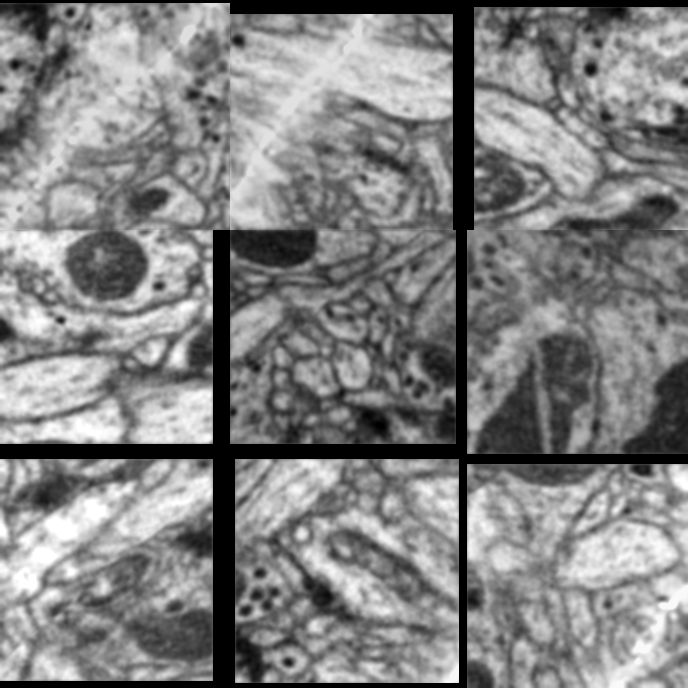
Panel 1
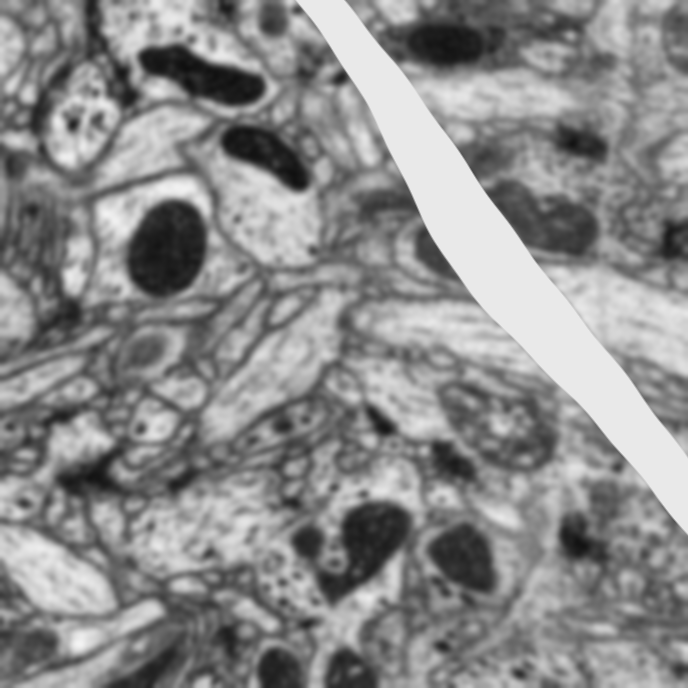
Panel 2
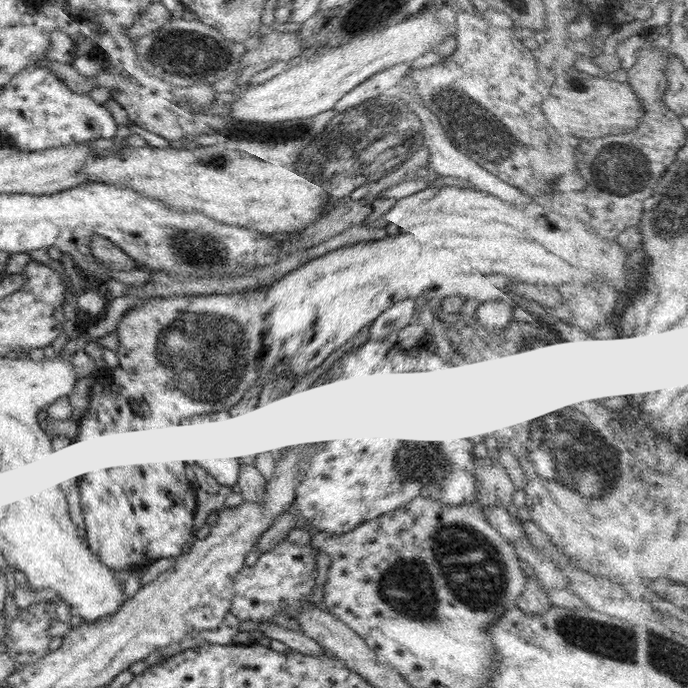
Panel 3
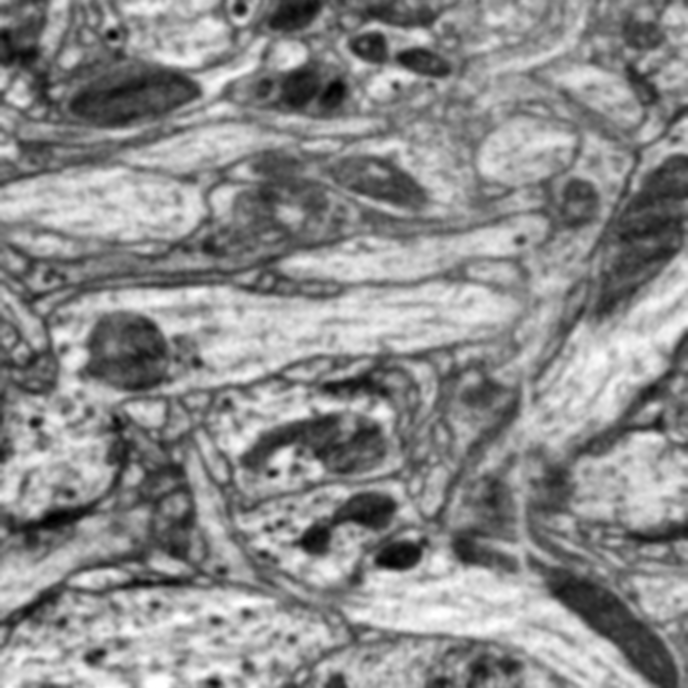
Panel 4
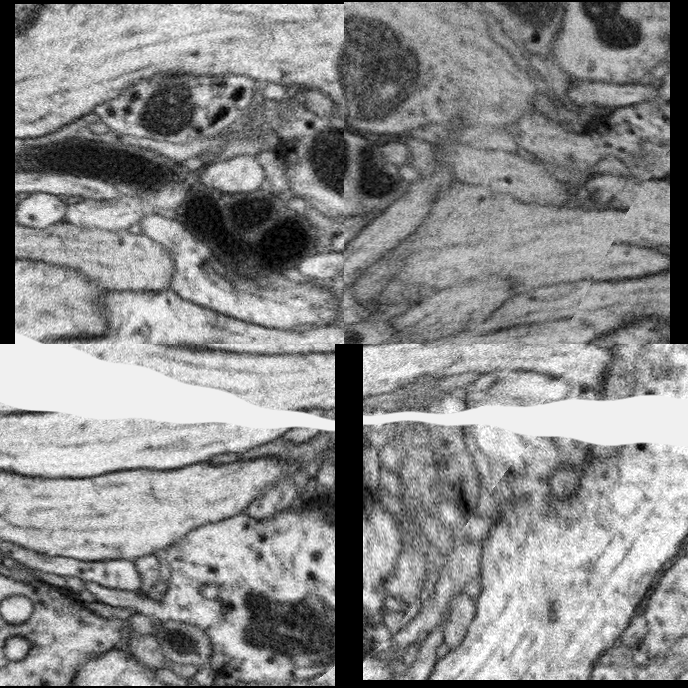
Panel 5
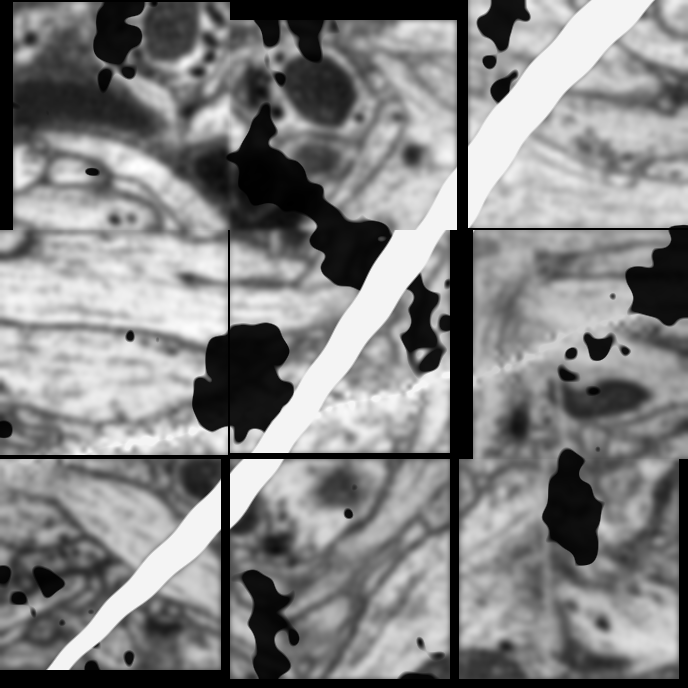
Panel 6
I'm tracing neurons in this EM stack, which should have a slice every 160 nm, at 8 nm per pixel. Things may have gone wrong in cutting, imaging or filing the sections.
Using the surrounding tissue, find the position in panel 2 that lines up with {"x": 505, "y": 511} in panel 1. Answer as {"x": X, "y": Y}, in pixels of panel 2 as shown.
{"x": 650, "y": 95}

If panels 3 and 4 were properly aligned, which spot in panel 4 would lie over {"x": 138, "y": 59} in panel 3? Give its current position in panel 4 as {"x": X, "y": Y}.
{"x": 87, "y": 101}

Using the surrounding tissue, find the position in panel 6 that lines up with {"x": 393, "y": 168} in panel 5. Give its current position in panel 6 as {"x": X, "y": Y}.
{"x": 389, "y": 92}

